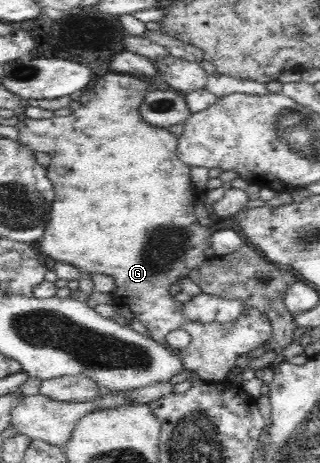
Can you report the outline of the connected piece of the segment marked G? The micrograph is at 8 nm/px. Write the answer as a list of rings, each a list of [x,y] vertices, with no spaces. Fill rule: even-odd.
[[[109,74],[105,77],[101,77],[97,83],[95,83],[95,91],[97,95],[93,95],[92,99],[85,104],[85,107],[81,107],[74,111],[67,117],[59,117],[59,115],[51,117],[49,119],[32,119],[22,117],[20,122],[16,124],[16,129],[19,131],[18,140],[24,146],[31,148],[33,151],[39,151],[39,153],[49,153],[51,155],[51,163],[48,168],[48,177],[55,186],[55,199],[53,201],[52,210],[50,213],[49,221],[45,226],[43,235],[39,240],[37,249],[46,258],[56,261],[56,263],[65,263],[74,267],[79,273],[89,273],[89,275],[103,275],[107,279],[113,279],[116,287],[112,292],[113,298],[116,303],[127,303],[133,316],[137,320],[141,321],[150,336],[157,340],[159,343],[167,345],[167,335],[173,333],[173,331],[185,331],[189,335],[189,345],[183,347],[183,349],[176,349],[183,356],[187,369],[196,371],[198,373],[197,378],[204,381],[219,382],[225,377],[225,374],[229,374],[238,368],[238,364],[241,363],[241,357],[245,354],[253,351],[255,348],[266,345],[267,341],[271,339],[271,321],[269,317],[257,309],[257,307],[249,307],[238,319],[228,321],[225,323],[217,322],[217,320],[209,320],[203,322],[203,320],[190,319],[186,315],[186,305],[181,301],[175,299],[175,295],[171,295],[171,285],[180,278],[188,276],[190,271],[201,267],[207,258],[204,251],[209,247],[213,235],[209,223],[199,221],[199,217],[195,215],[195,207],[197,207],[197,198],[201,195],[200,191],[195,184],[191,182],[190,170],[191,167],[186,165],[184,161],[179,158],[177,154],[177,147],[179,138],[175,134],[172,134],[167,128],[159,129],[157,127],[149,127],[147,123],[139,117],[139,101],[143,99],[143,95],[147,93],[149,81],[140,81],[138,78],[133,78],[126,74]]]

